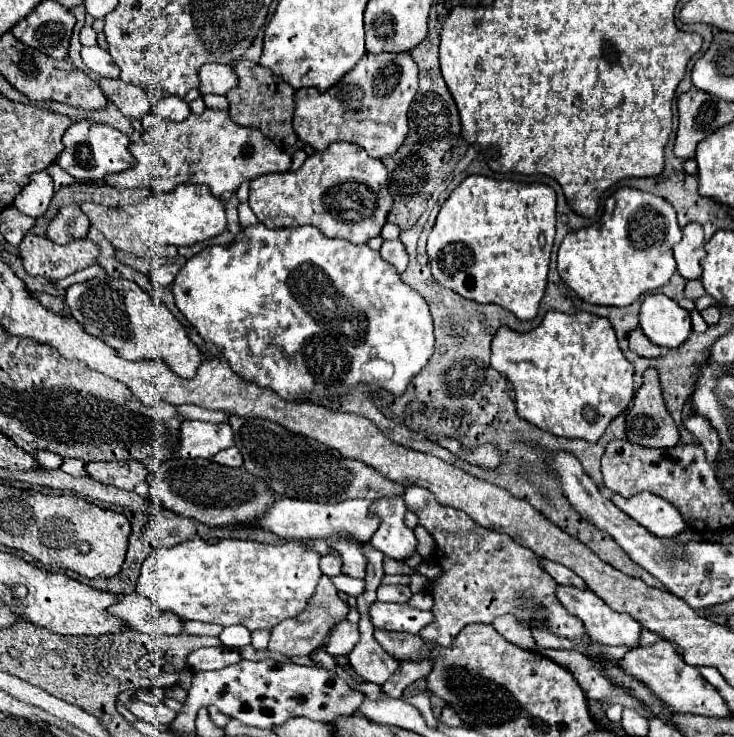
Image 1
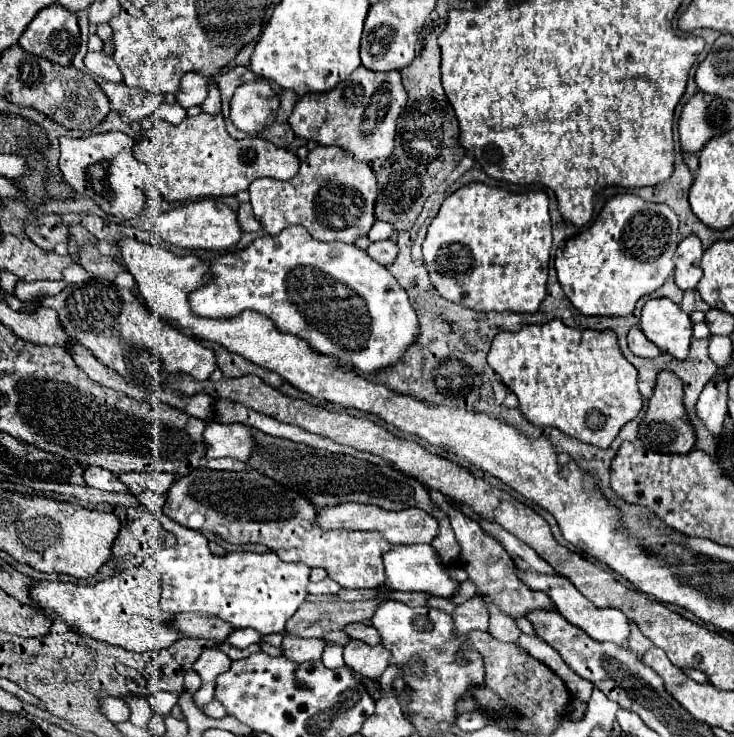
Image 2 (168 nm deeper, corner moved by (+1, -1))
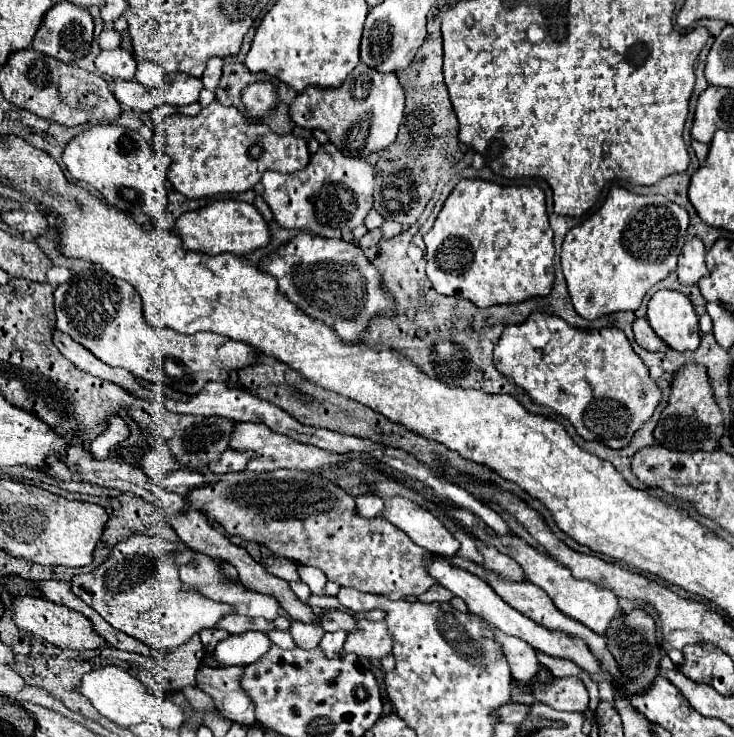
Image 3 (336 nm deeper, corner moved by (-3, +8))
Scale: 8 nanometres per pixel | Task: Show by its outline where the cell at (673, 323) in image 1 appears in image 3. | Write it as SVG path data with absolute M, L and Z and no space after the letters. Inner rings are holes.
M656 291L648 303L646 315L654 333L674 351L694 351L700 345L698 315L686 295L680 291Z

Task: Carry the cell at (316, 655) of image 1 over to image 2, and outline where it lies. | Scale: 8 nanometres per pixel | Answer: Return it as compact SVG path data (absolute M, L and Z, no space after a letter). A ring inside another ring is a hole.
M284 636L282 642L282 654L288 660L296 660L296 662L306 662L306 660L320 660L322 652L324 652L326 642L322 638L298 638L298 636Z

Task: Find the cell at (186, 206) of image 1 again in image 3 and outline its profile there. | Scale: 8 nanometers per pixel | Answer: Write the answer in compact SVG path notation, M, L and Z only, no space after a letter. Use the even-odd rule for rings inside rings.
M234 199L212 201L204 209L184 213L176 221L176 233L182 237L186 249L202 251L210 255L220 255L220 253L248 255L258 249L264 249L270 243L268 223L262 219L260 211L250 203L234 201Z

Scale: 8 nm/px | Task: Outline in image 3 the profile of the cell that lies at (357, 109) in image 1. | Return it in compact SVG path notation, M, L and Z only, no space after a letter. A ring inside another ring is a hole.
M360 63L338 89L306 89L298 93L290 105L290 117L296 125L304 129L322 129L324 133L328 133L330 143L334 143L340 153L364 159L374 151L386 149L396 139L404 117L404 91L394 73L378 73L376 69Z

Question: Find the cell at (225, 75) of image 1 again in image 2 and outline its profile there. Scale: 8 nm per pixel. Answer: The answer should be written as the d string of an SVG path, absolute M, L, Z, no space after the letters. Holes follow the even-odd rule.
M196 72L184 74L184 80L180 82L180 90L176 92L176 100L182 108L200 106L210 90L210 84L216 84L216 76L204 76Z

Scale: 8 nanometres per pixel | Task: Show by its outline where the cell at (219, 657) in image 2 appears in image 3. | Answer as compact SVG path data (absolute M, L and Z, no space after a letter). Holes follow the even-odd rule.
M246 631L242 635L222 639L214 649L214 657L218 661L234 661L234 665L250 665L256 663L270 647L272 643L264 633Z

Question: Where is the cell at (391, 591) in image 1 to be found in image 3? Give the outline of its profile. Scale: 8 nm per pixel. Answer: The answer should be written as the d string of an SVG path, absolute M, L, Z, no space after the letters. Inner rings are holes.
M434 585L432 589L428 589L424 595L420 595L420 601L424 603L434 603L434 601L450 601L454 599L454 593L448 591L446 587L442 585Z

